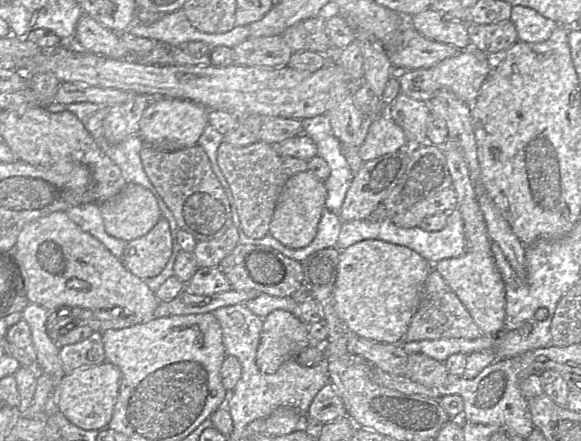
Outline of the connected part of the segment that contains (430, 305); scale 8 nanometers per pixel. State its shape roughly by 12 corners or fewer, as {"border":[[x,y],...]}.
{"border":[[432,269],[402,341],[476,339],[481,331]]}

